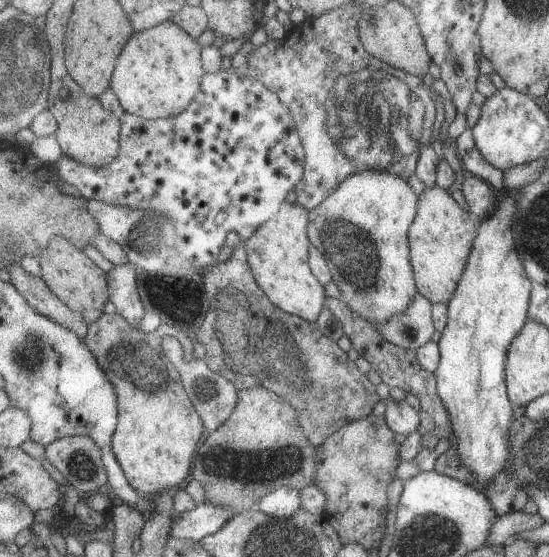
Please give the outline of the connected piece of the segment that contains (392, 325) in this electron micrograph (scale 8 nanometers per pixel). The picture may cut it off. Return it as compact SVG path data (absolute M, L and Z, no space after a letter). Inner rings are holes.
M419 293L407 311L395 314L387 322L377 325L377 329L385 340L417 352L429 341L431 333L435 330L431 306L432 303Z

